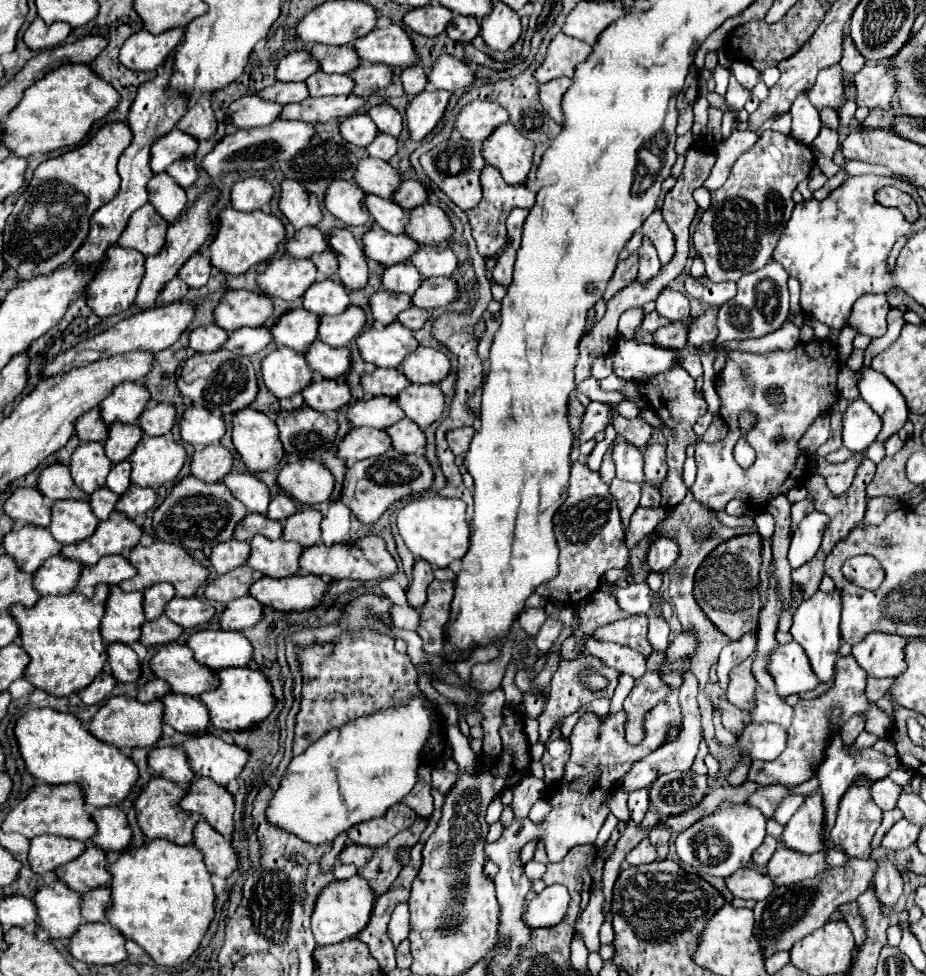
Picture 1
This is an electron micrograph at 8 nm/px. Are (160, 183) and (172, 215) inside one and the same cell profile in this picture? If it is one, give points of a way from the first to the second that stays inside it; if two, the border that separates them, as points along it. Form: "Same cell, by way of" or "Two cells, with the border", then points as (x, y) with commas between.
Same cell, by way of (169, 199)

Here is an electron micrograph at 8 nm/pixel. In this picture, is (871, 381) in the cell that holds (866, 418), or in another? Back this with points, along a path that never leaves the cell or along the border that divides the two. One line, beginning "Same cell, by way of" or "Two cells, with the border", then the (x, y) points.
Two cells, with the border (860, 398), (868, 403), (880, 416), (882, 422), (882, 431), (880, 431), (877, 439), (865, 451)

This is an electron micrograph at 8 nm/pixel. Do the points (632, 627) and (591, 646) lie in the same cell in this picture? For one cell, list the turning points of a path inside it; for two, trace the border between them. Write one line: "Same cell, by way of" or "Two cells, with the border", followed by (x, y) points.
Two cells, with the border (595, 638), (599, 640), (599, 642), (614, 642), (618, 645), (629, 647), (631, 650), (637, 651), (638, 653), (641, 653), (645, 658), (647, 658)

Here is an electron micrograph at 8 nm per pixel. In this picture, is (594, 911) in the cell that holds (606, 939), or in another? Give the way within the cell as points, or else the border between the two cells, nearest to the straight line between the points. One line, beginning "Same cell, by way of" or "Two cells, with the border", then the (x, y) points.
Two cells, with the border (602, 945), (600, 943), (600, 929), (602, 928), (602, 923), (604, 923), (604, 919), (606, 919), (606, 914)

